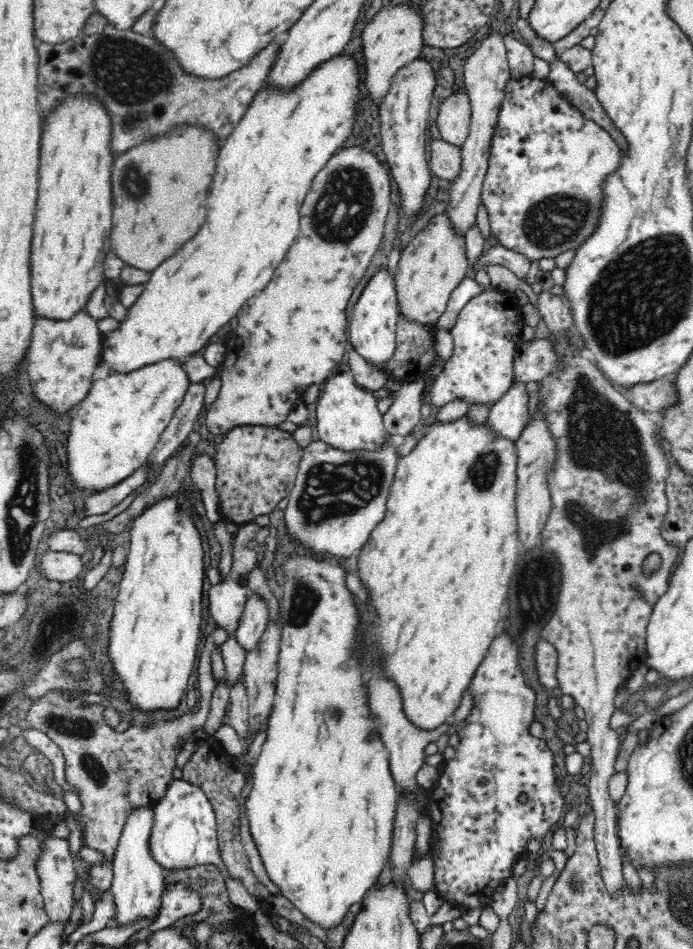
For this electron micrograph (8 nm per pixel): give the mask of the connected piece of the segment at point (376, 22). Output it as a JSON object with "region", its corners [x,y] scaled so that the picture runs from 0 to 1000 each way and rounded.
{"region":[[[586,4],[553,6],[548,13],[540,17],[540,20],[525,30],[522,34],[522,57],[525,61],[525,91],[531,99],[531,103],[544,112],[553,106],[554,100],[560,99],[561,92],[567,82],[579,71],[593,66],[596,62],[603,61],[612,45],[609,45],[609,19],[603,14],[603,9]]]}

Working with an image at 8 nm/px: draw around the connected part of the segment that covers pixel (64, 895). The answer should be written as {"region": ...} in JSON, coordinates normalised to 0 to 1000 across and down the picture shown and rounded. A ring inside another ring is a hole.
{"region":[[[66,879],[52,915],[69,969],[72,973],[92,973],[94,976],[101,973],[107,952],[104,937],[110,925],[100,887]]]}

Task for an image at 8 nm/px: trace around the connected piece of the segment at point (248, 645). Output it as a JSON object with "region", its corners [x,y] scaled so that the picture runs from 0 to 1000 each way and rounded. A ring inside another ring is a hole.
{"region":[[[361,624],[339,664],[339,671],[358,689],[369,685],[372,675],[385,663],[387,654],[387,635],[378,627]]]}

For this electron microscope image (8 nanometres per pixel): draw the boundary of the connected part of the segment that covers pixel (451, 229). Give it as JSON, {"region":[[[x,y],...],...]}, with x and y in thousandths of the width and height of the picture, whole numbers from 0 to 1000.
{"region":[[[641,224],[623,229],[618,237],[580,263],[570,296],[577,331],[584,336],[629,341],[644,329],[652,308],[674,290],[677,279],[670,263],[670,249],[662,248],[657,236]]]}

